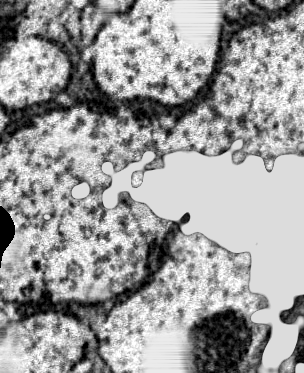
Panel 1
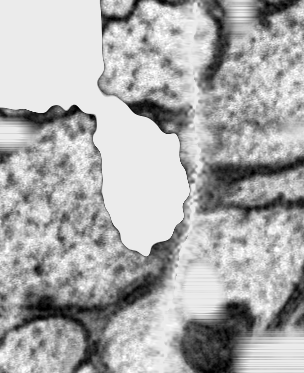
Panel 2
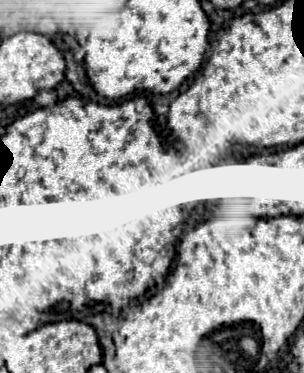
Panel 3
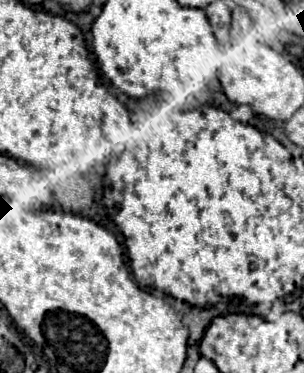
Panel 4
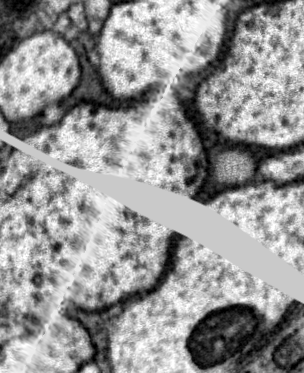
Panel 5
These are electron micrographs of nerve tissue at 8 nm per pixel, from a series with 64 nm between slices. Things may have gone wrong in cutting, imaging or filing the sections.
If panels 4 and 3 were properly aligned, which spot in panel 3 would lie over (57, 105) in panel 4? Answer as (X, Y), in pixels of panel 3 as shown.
(245, 99)

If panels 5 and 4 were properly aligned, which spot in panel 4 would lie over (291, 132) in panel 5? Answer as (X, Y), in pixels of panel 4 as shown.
(29, 146)

